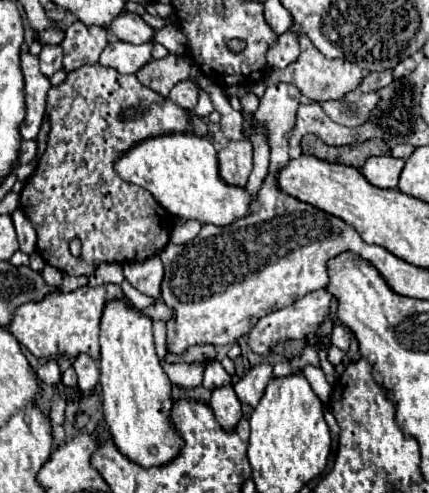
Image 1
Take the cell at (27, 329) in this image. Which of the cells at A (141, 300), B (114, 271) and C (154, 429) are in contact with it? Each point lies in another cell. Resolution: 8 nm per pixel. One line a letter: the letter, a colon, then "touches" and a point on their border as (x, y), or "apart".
A: touches (122, 291)
B: touches (103, 284)
C: touches (99, 323)

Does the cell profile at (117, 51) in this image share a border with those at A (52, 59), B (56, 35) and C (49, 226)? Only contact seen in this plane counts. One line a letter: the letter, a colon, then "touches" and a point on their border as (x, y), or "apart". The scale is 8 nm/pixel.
A: apart
B: apart
C: touches (115, 69)

